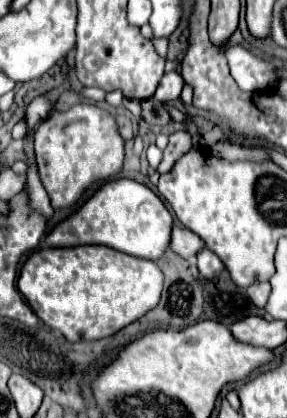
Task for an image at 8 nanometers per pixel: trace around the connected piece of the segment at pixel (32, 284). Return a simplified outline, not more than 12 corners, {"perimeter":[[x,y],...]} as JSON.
{"perimeter":[[40,247],[18,291],[68,341],[156,307],[154,261]]}

